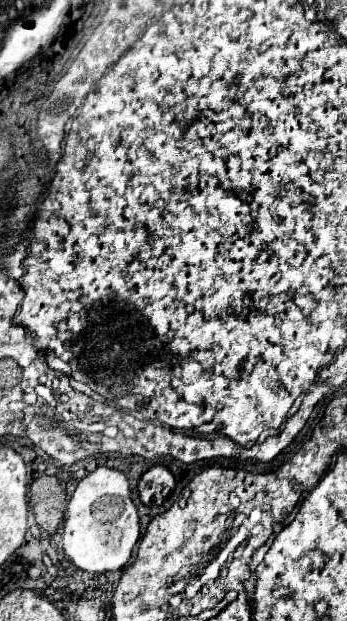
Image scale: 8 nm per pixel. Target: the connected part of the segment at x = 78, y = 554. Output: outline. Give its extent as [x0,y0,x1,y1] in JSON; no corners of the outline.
[61,466,139,574]

